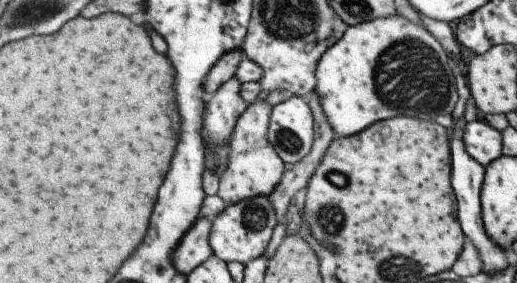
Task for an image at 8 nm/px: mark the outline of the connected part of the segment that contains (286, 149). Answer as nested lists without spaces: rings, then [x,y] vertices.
[[[290,95],[285,101],[272,106],[266,138],[275,147],[275,153],[285,163],[297,164],[308,153],[314,140],[312,113],[300,96]]]

